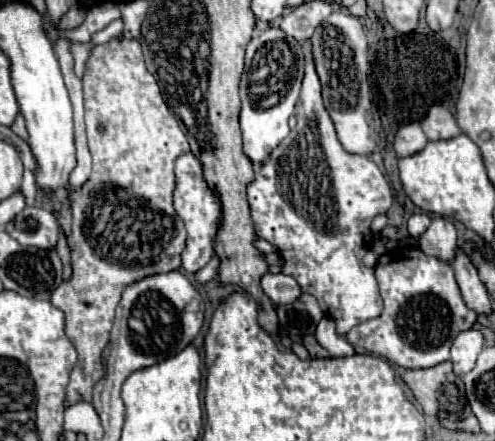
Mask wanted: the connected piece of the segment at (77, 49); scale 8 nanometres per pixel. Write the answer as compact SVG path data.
M71 43L71 49L73 49L73 57L75 57L75 75L83 77L83 65L85 65L93 45L91 43Z

